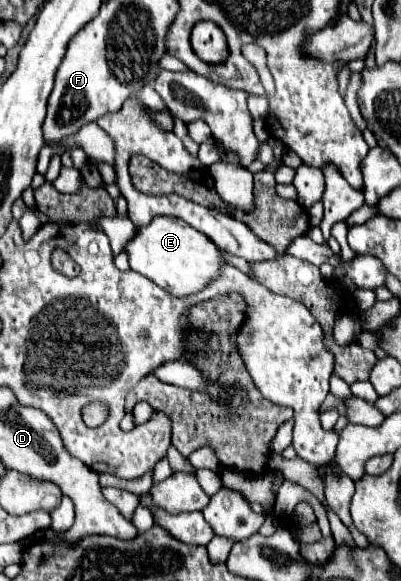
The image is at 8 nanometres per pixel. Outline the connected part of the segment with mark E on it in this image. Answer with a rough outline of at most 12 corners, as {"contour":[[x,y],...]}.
{"contour":[[158,217],[126,251],[172,297],[218,279],[222,251],[182,219]]}

